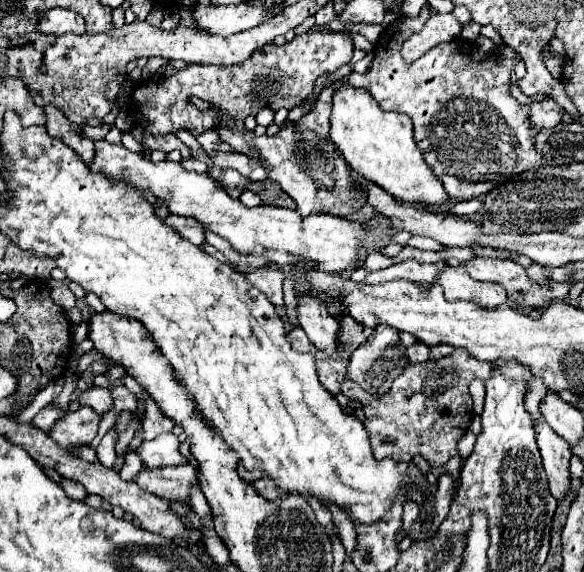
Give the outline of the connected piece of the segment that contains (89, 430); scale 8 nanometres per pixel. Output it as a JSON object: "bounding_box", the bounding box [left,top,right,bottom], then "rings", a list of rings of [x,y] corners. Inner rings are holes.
{"bounding_box":[50,406,102,448],"rings":[[[88,406],[78,408],[76,412],[70,412],[66,416],[62,416],[56,422],[56,428],[50,430],[50,436],[62,446],[62,448],[70,448],[70,446],[86,446],[94,440],[94,436],[98,434],[98,426],[100,426],[102,414],[94,412]]]}

